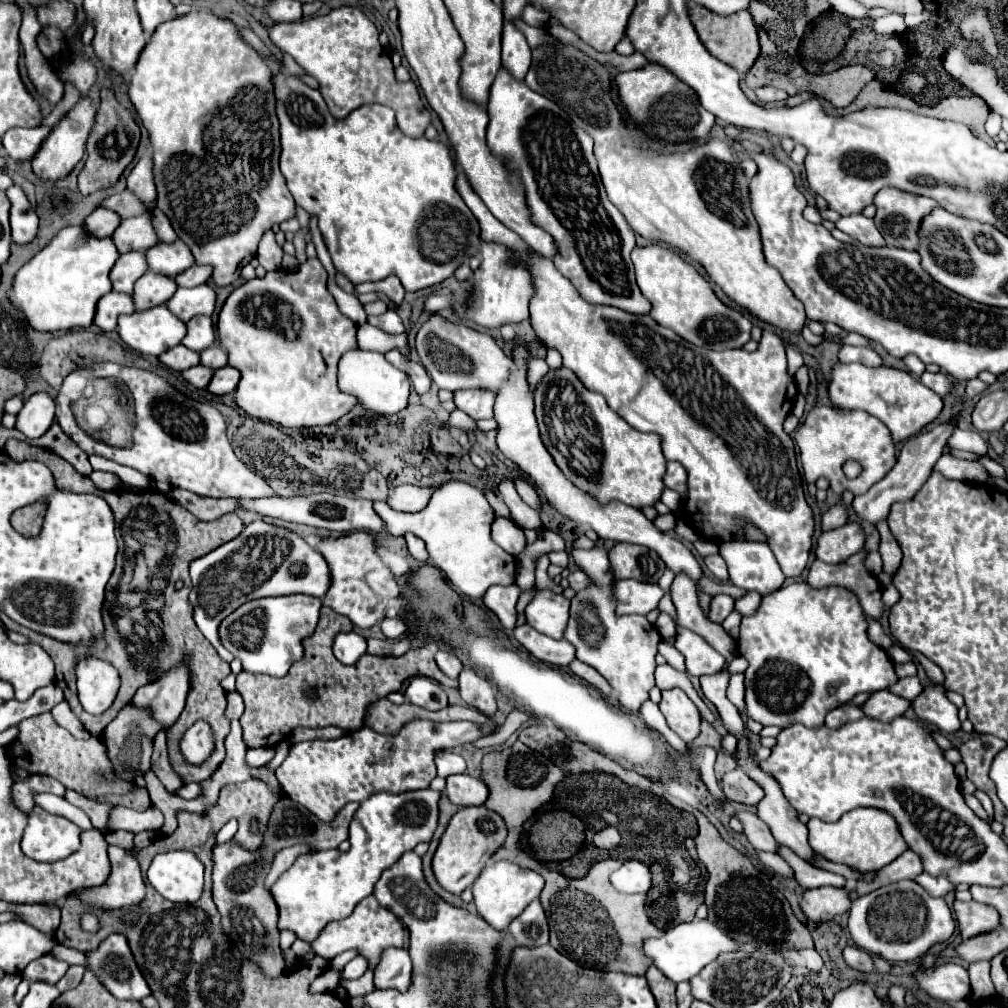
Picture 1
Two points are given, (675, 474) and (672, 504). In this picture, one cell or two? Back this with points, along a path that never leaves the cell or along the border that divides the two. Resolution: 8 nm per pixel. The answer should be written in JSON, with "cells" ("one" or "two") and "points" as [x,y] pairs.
{"cells":"two","points":[[665,487],[678,492],[682,500]]}

